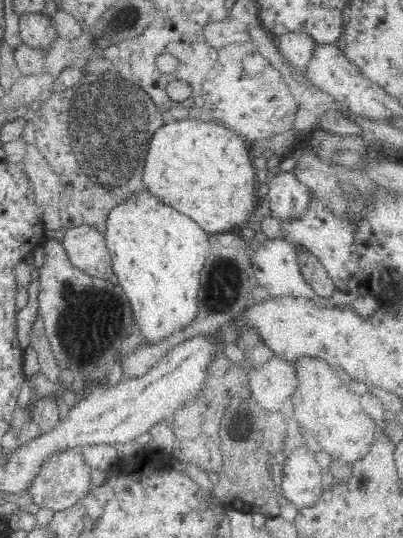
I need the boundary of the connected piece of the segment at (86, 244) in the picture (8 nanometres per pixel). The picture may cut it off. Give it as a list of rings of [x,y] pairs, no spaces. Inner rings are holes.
[[[87,224],[68,228],[63,231],[61,244],[65,247],[71,265],[99,279],[104,279],[108,274],[113,276],[105,236],[98,228]]]

